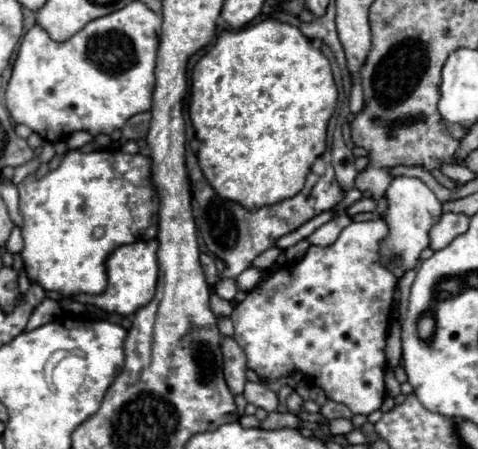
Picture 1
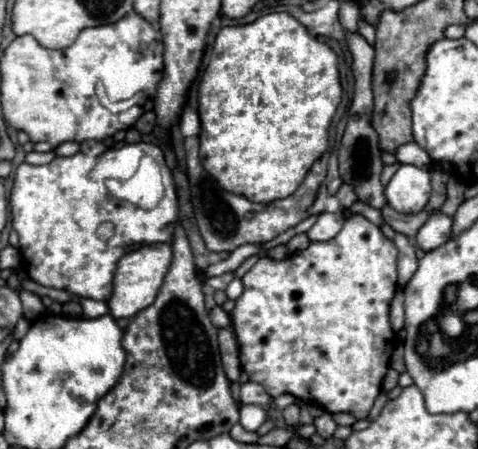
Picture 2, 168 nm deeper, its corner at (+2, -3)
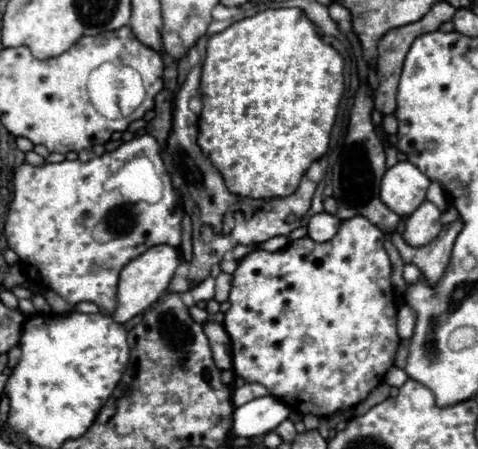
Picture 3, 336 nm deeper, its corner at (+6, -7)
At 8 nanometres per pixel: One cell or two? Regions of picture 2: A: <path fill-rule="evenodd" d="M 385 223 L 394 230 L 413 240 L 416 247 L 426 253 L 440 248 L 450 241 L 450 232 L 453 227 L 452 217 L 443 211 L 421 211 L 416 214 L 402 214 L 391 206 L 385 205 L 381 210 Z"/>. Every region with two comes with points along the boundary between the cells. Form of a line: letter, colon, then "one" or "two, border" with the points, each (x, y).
A: two, border (429, 213), (425, 221), (417, 229), (413, 239)

